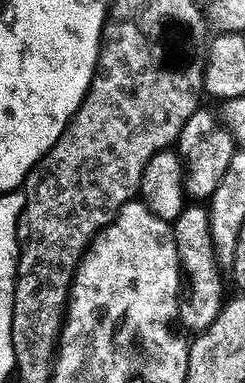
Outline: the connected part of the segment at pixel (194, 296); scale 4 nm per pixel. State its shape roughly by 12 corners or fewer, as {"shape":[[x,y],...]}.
{"shape":[[185,207],[175,241],[188,275],[186,320],[218,318],[226,284],[203,212]]}

